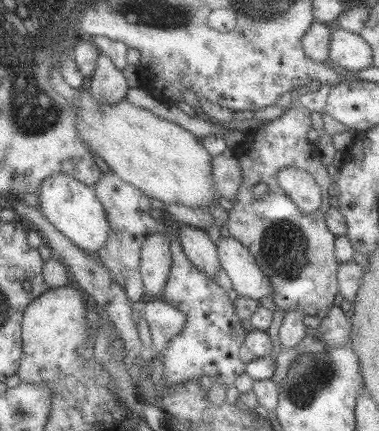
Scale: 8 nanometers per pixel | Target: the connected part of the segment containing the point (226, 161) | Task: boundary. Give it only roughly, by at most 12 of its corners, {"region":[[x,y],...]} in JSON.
{"region":[[232,149],[213,159],[218,195],[235,201],[242,169]]}

